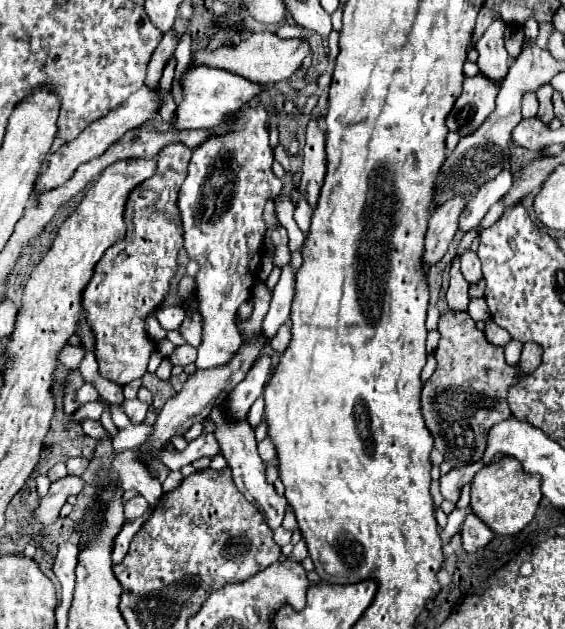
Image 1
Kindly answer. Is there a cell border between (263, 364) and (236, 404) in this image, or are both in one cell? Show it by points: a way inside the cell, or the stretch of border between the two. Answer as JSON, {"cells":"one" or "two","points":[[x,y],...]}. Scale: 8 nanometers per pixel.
{"cells":"one","points":[[240,398]]}

